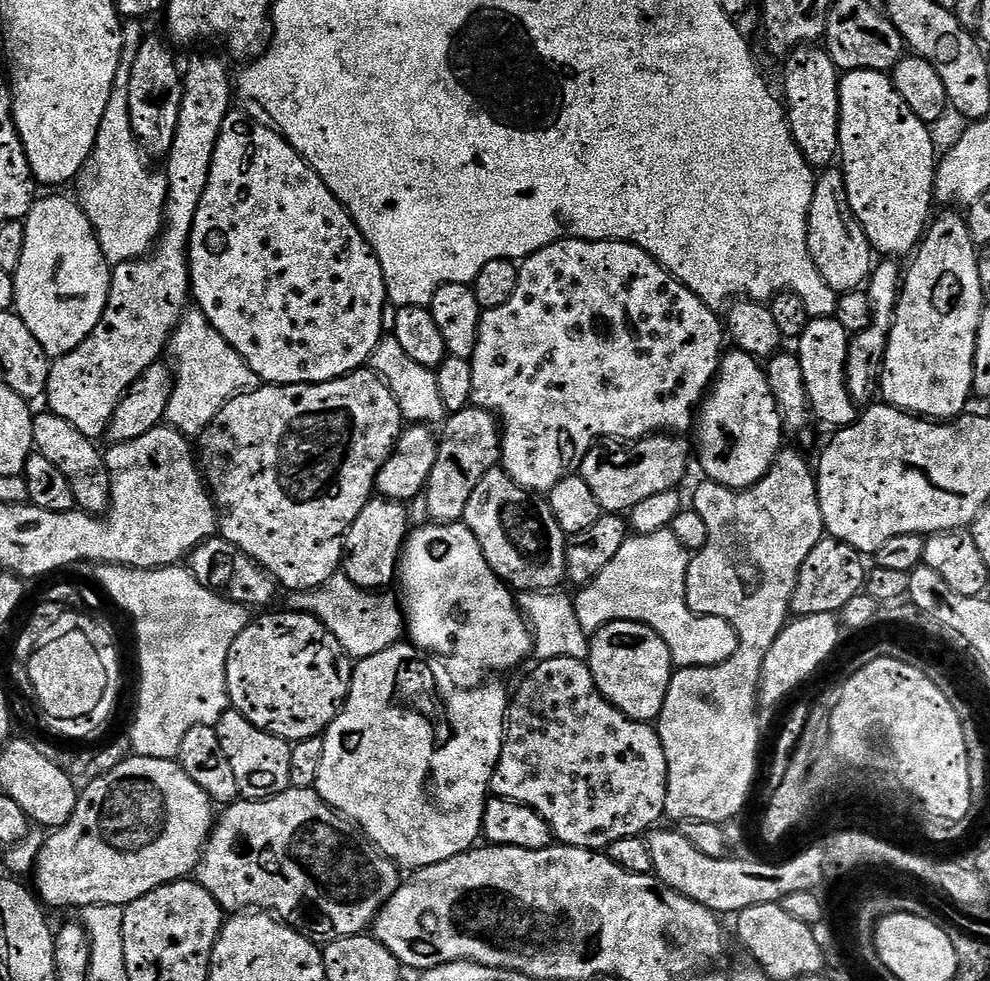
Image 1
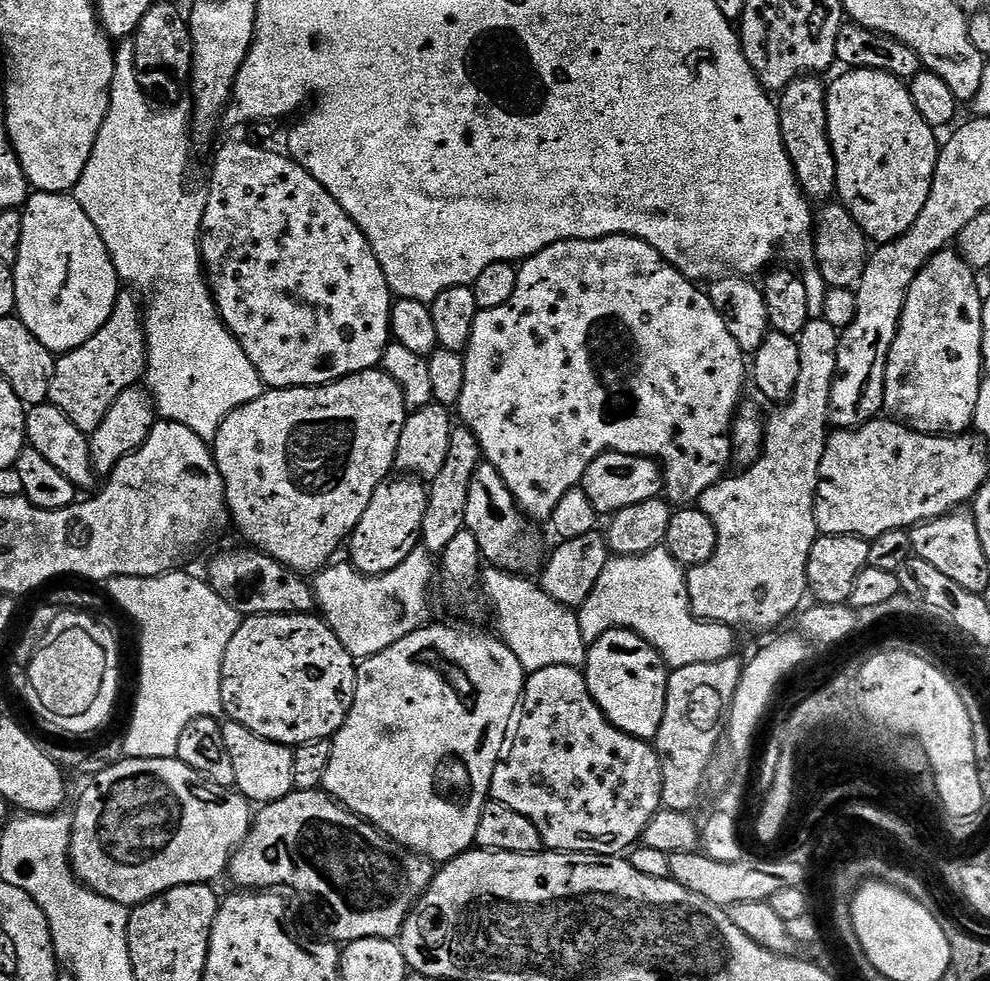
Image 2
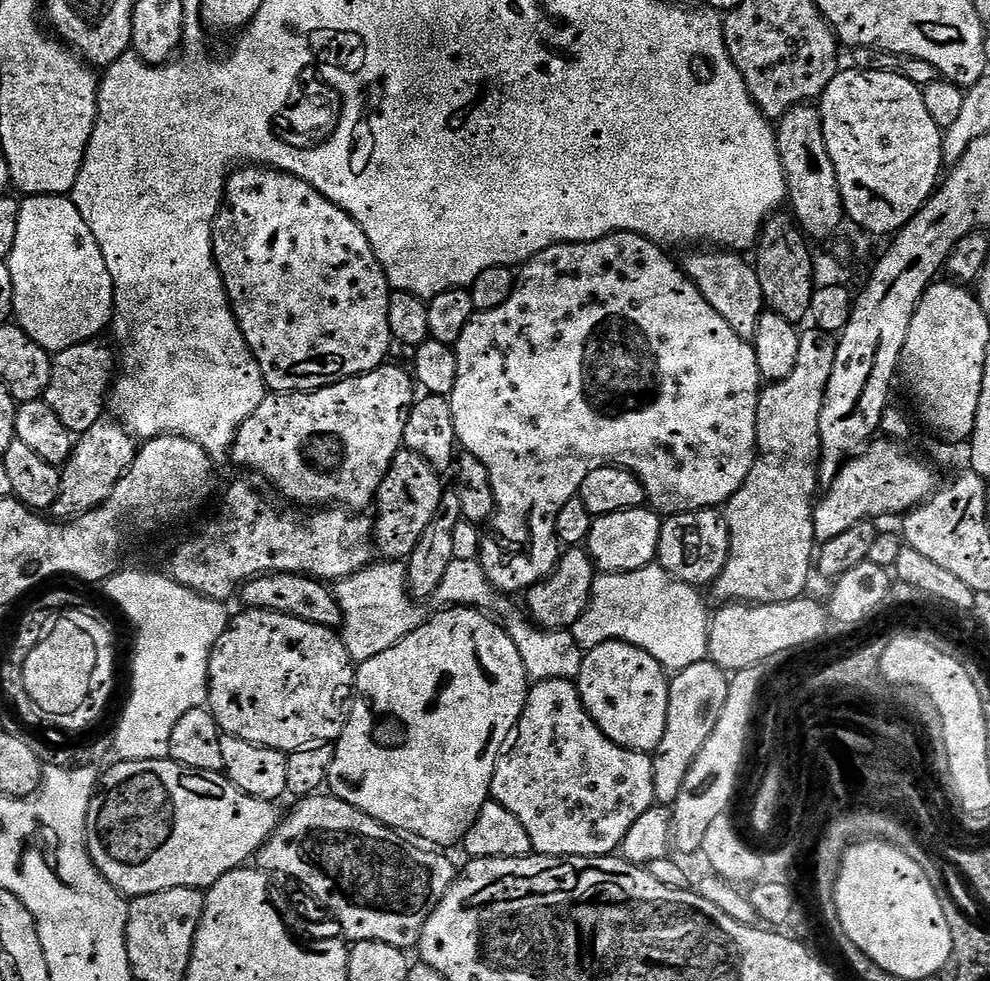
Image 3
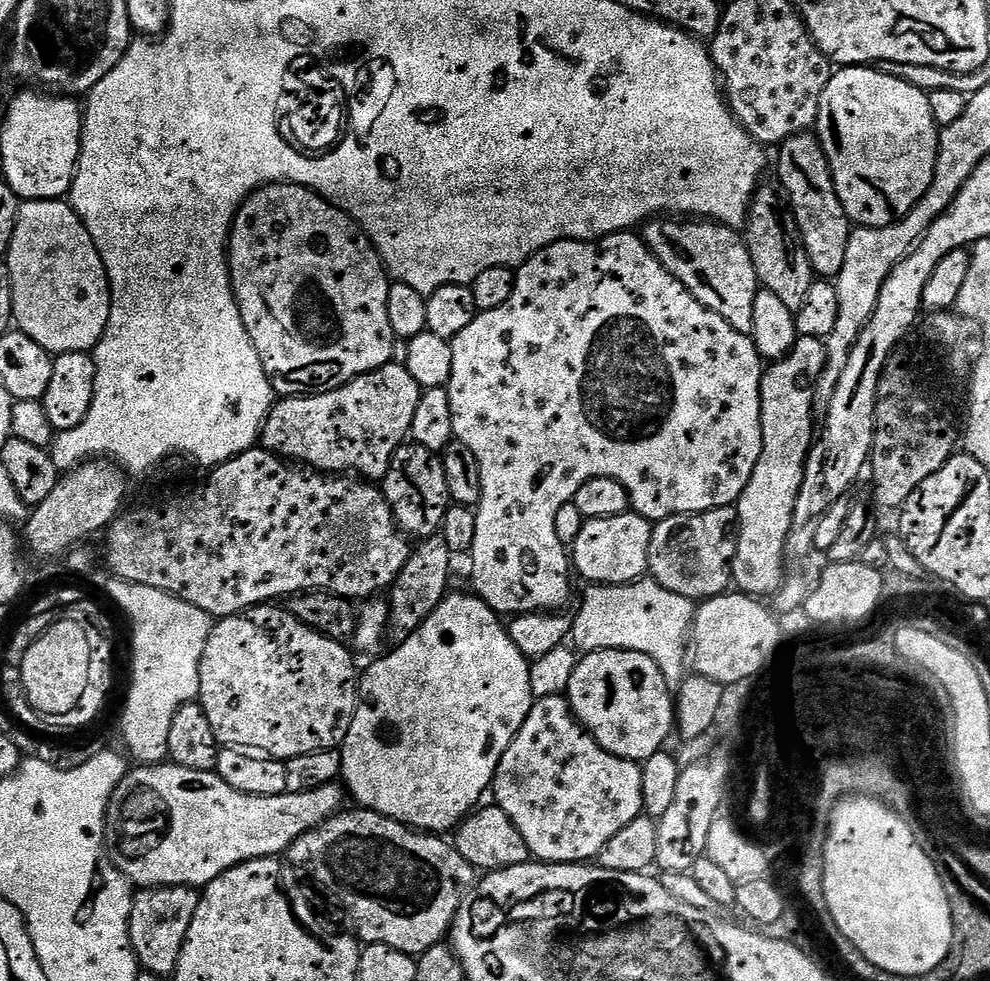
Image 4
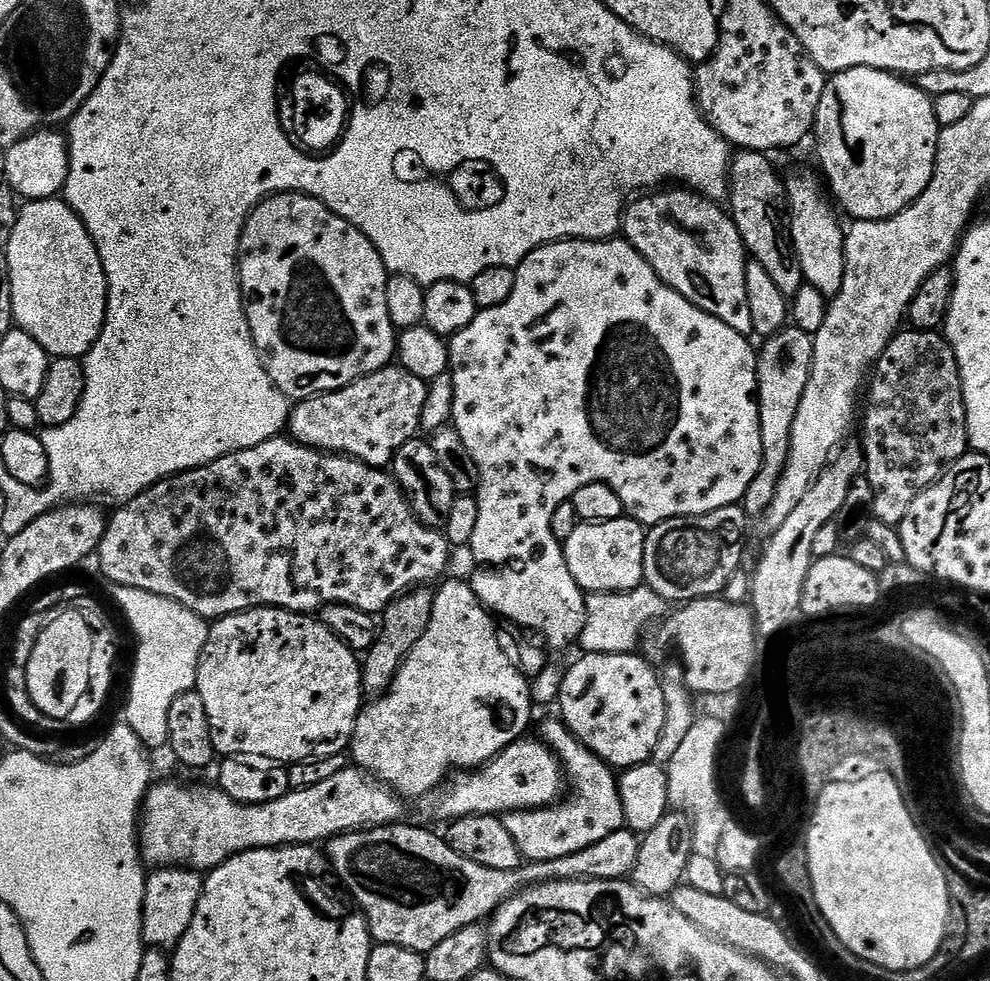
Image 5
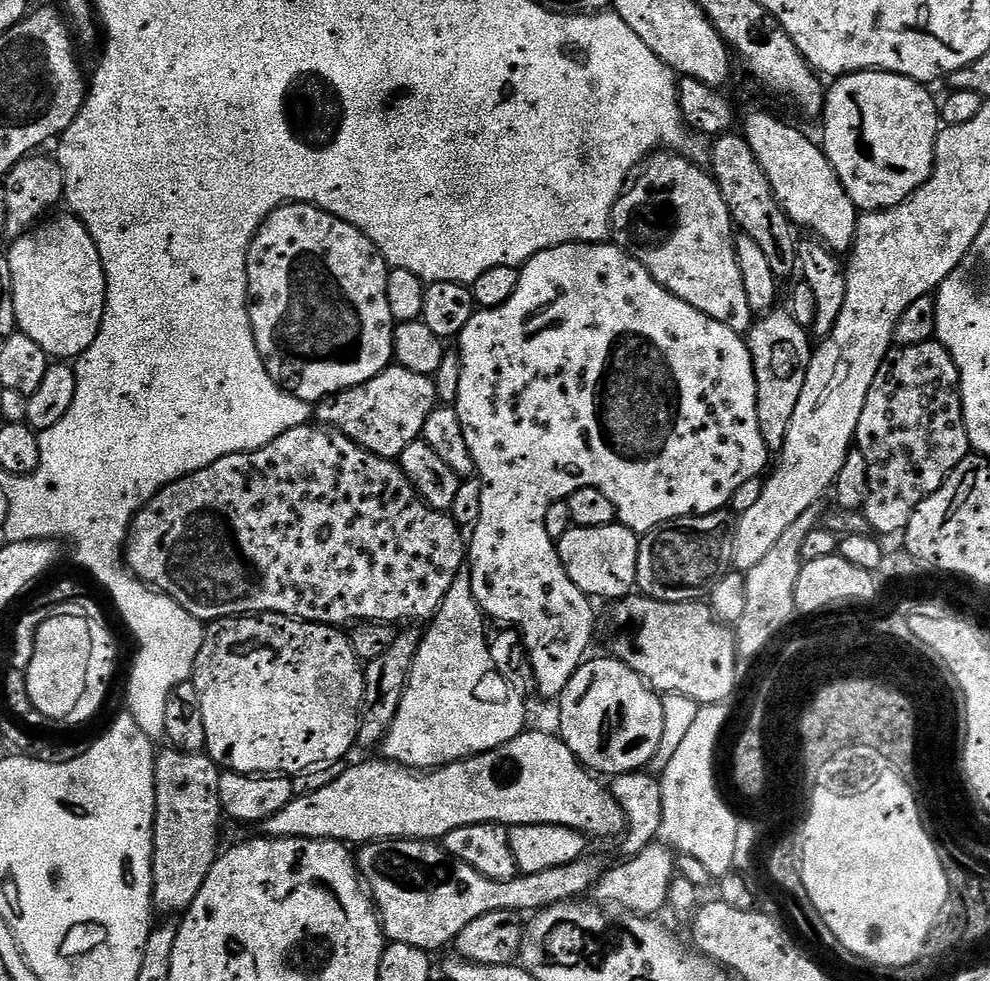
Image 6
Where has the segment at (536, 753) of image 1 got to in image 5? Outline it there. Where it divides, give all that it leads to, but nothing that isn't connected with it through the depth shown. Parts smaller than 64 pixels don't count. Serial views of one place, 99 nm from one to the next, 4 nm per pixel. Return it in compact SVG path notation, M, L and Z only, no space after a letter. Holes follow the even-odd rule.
M555 719L546 721L541 726L538 736L555 752L556 759L560 761L560 766L564 769L566 784L570 791L559 802L547 808L527 808L521 812L506 812L502 816L506 830L510 830L510 838L514 838L514 846L518 846L521 857L528 862L566 858L568 854L578 854L578 850L586 850L586 846L594 846L594 842L602 842L602 838L607 838L609 834L614 834L620 828L625 827L622 798L620 797L620 781L617 773L606 761L598 758L598 754L594 754L587 748L564 725L563 719Z

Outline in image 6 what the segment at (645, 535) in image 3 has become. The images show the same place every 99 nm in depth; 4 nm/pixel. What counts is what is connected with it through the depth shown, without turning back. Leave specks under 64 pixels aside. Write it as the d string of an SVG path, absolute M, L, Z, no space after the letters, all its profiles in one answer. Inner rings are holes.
M617 522L606 526L568 528L557 543L556 553L560 556L570 582L574 582L578 590L597 601L600 599L619 602L633 595L636 588L639 549L640 536L637 532Z

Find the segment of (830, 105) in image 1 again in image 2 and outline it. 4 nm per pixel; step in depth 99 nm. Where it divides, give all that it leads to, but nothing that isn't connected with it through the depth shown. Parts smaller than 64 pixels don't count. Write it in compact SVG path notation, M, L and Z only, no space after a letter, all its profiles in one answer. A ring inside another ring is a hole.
M819 75L800 76L784 91L779 93L778 107L780 109L780 125L782 126L782 142L786 146L786 154L790 154L790 162L796 171L800 189L809 201L828 202L837 195L836 190L836 159L832 143L828 137L828 89L825 81Z

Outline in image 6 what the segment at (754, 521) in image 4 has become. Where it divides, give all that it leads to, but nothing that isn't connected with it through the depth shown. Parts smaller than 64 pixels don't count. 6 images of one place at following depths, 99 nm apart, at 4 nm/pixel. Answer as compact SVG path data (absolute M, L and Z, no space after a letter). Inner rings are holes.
M773 310L767 316L759 317L746 334L758 386L758 426L772 454L779 454L784 449L790 417L794 415L794 406L798 406L802 386L806 386L806 370L814 351L808 336L809 329L798 326L786 310Z

